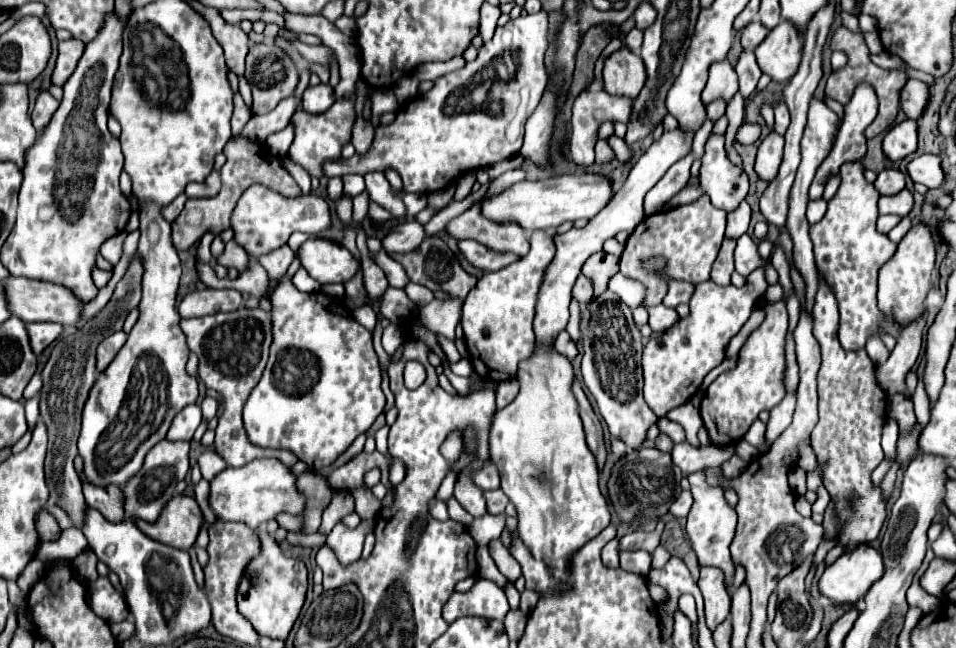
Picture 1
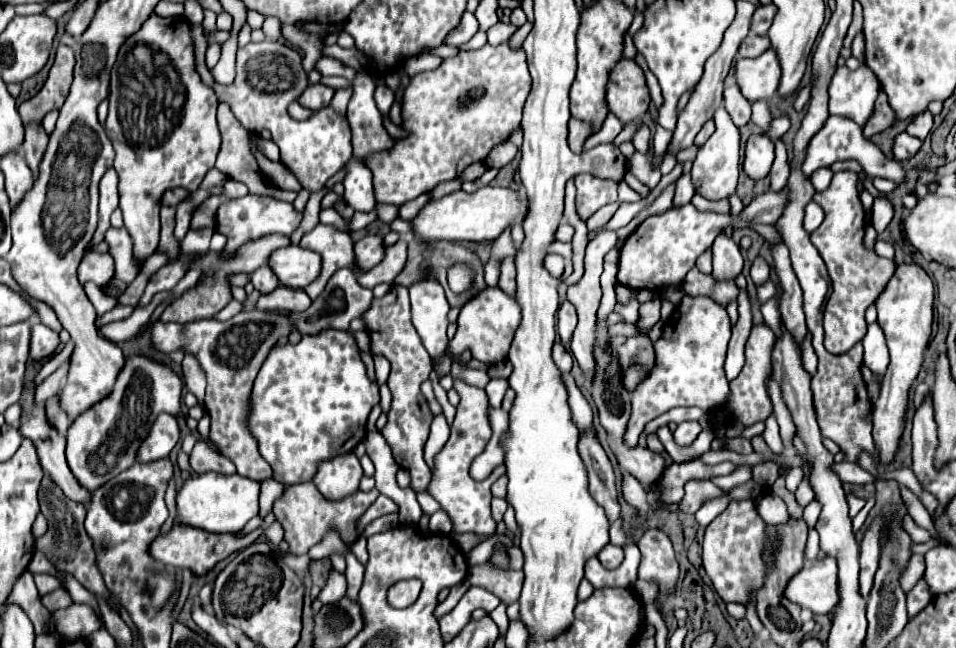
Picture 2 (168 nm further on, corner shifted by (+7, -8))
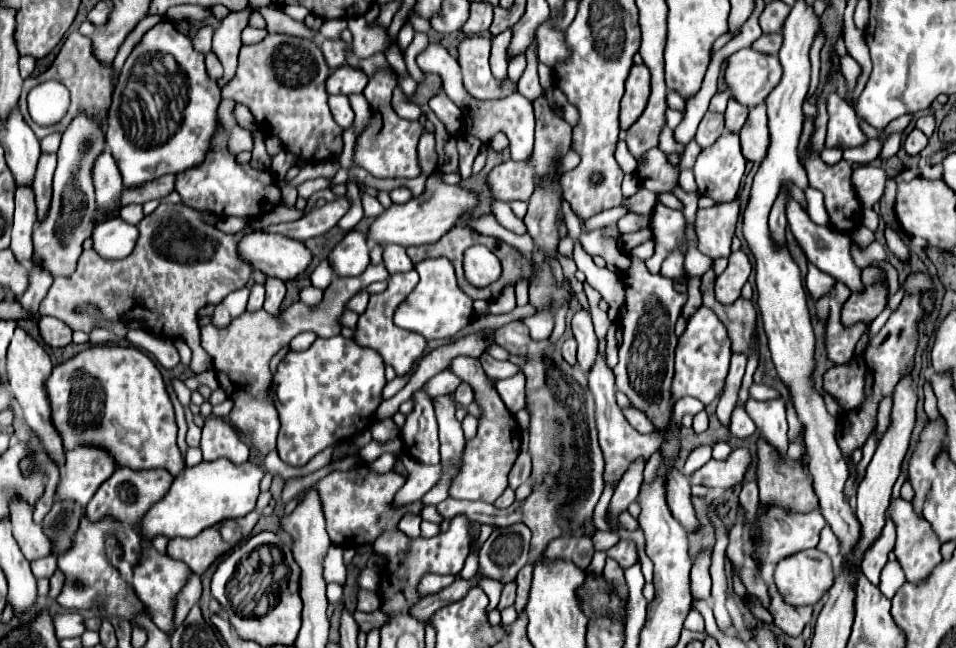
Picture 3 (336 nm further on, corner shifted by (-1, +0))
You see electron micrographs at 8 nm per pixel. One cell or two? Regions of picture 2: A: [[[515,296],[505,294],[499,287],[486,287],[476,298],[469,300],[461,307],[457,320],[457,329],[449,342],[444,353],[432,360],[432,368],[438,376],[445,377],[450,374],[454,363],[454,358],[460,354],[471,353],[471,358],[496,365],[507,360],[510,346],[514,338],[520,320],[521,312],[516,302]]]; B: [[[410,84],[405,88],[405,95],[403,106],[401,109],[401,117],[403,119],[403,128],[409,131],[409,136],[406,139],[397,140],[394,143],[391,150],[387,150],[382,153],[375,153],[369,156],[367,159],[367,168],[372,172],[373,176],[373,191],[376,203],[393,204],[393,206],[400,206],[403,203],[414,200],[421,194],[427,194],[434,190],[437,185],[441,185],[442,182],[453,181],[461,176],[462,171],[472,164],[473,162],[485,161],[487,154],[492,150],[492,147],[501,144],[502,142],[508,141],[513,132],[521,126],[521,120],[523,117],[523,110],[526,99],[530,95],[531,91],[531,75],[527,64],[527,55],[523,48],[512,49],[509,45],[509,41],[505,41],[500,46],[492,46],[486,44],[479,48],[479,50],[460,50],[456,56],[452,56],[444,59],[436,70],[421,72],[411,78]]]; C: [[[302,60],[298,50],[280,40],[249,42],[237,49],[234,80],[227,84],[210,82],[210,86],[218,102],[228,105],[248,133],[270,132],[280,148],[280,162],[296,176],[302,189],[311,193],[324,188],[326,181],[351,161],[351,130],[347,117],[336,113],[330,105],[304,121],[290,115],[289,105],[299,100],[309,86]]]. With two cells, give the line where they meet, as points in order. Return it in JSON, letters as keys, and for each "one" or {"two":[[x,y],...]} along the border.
{"A":"one","B":"one","C":"one"}

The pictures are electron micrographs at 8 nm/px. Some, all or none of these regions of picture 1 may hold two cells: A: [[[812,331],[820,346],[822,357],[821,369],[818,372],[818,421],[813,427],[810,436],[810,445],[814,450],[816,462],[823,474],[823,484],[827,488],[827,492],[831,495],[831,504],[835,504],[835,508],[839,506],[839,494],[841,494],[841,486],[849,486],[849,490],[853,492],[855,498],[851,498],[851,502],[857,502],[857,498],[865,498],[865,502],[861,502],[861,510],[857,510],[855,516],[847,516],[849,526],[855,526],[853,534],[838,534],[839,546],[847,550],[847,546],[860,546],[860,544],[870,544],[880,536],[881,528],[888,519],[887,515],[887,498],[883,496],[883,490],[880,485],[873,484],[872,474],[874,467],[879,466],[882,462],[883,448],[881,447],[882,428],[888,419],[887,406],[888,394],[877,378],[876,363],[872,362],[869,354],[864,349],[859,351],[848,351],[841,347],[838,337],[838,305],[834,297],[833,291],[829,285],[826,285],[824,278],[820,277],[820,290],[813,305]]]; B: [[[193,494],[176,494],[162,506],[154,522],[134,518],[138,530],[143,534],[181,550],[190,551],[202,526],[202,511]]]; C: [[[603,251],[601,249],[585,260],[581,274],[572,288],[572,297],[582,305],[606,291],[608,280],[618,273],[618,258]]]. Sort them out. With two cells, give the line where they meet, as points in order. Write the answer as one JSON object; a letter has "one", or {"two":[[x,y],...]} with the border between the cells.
{"A":"one","B":"one","C":{"two":[[581,274],[591,279],[594,285],[594,295]]}}

